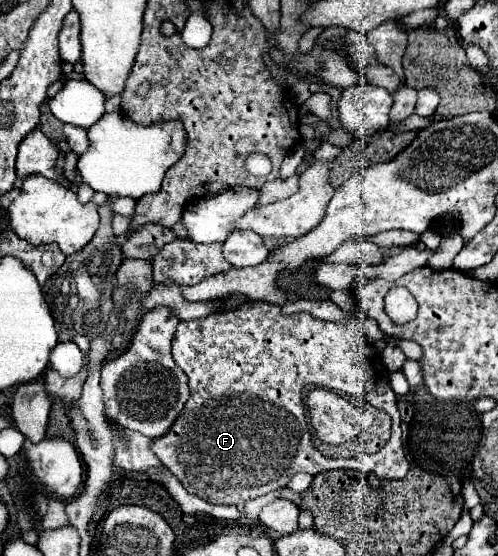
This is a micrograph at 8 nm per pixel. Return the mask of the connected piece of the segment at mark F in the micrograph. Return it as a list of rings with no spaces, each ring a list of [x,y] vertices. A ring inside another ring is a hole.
[[[251,302],[237,308],[235,312],[231,310],[191,322],[179,322],[175,338],[175,362],[181,370],[185,370],[191,382],[191,396],[175,424],[163,436],[159,436],[159,440],[151,440],[151,450],[155,456],[159,456],[163,466],[173,472],[173,476],[185,486],[187,492],[211,504],[241,504],[287,486],[291,476],[297,472],[315,476],[319,472],[327,472],[323,470],[325,466],[335,464],[335,458],[325,458],[311,444],[301,400],[301,392],[309,384],[321,386],[309,392],[307,410],[315,434],[323,444],[339,446],[351,442],[375,424],[371,410],[355,406],[331,390],[365,400],[371,406],[385,410],[395,420],[395,424],[401,422],[397,412],[397,396],[387,384],[389,370],[381,362],[379,354],[365,342],[361,324],[357,320],[325,322],[313,318],[311,314],[285,316],[275,304]]]

